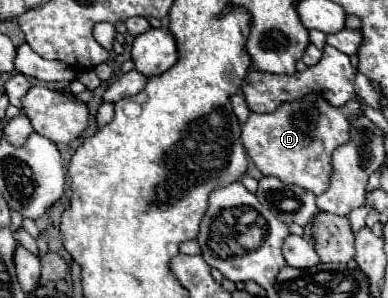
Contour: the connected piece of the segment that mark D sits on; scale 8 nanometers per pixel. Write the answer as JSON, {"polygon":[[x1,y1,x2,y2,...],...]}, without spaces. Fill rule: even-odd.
{"polygon":[[307,95,303,97,303,103,283,103,273,113,251,113,241,127,241,141,263,175,273,175,319,195,329,185,331,151,349,141,349,117,359,111,361,107,355,99,335,109,319,95]]}

